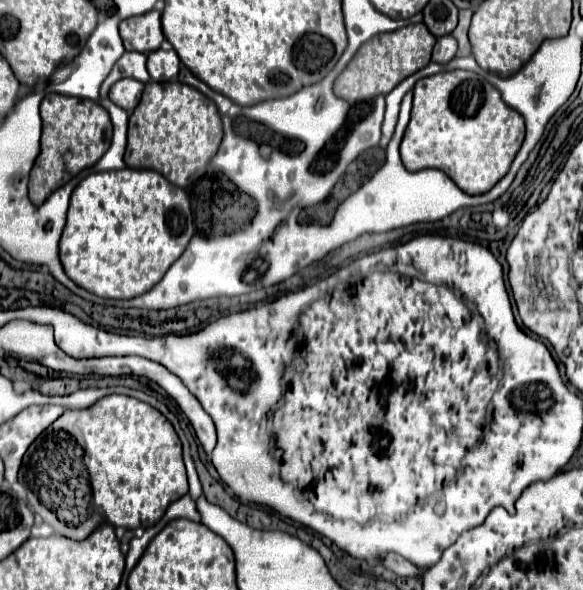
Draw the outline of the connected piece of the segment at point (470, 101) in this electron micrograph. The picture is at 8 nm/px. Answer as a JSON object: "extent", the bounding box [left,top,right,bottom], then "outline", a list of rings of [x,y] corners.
{"extent":[400,70,524,194],"outline":[[[466,70],[440,72],[414,86],[412,118],[400,154],[406,170],[438,168],[466,194],[484,194],[510,168],[524,140],[524,118],[482,76]]]}

